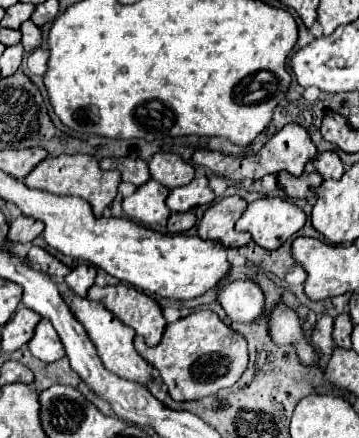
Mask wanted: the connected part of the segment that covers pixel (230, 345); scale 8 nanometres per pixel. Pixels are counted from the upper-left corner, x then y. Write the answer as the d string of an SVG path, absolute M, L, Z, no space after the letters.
M211 310L193 312L173 324L167 324L161 342L155 348L149 348L141 336L135 336L134 346L147 362L151 362L151 366L159 370L171 398L179 402L199 400L219 392L221 388L233 386L247 366L245 338L225 326Z

